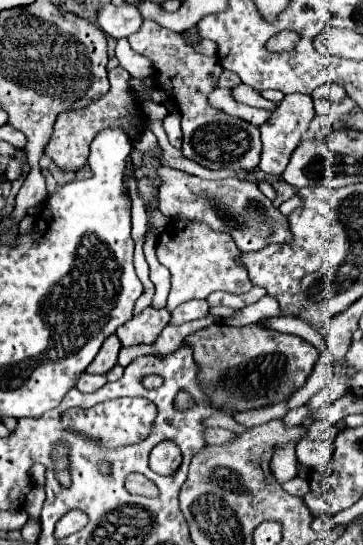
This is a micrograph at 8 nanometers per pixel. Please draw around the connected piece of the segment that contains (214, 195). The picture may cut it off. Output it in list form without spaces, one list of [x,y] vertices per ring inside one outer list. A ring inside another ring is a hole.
[[[159,166],[157,178],[161,180],[159,210],[169,220],[175,220],[175,216],[183,216],[187,220],[205,222],[213,230],[231,234],[241,252],[255,252],[265,248],[271,242],[279,244],[291,240],[287,218],[271,204],[269,198],[261,194],[255,182],[245,182],[239,178],[201,180],[197,176],[185,174],[169,166]]]

